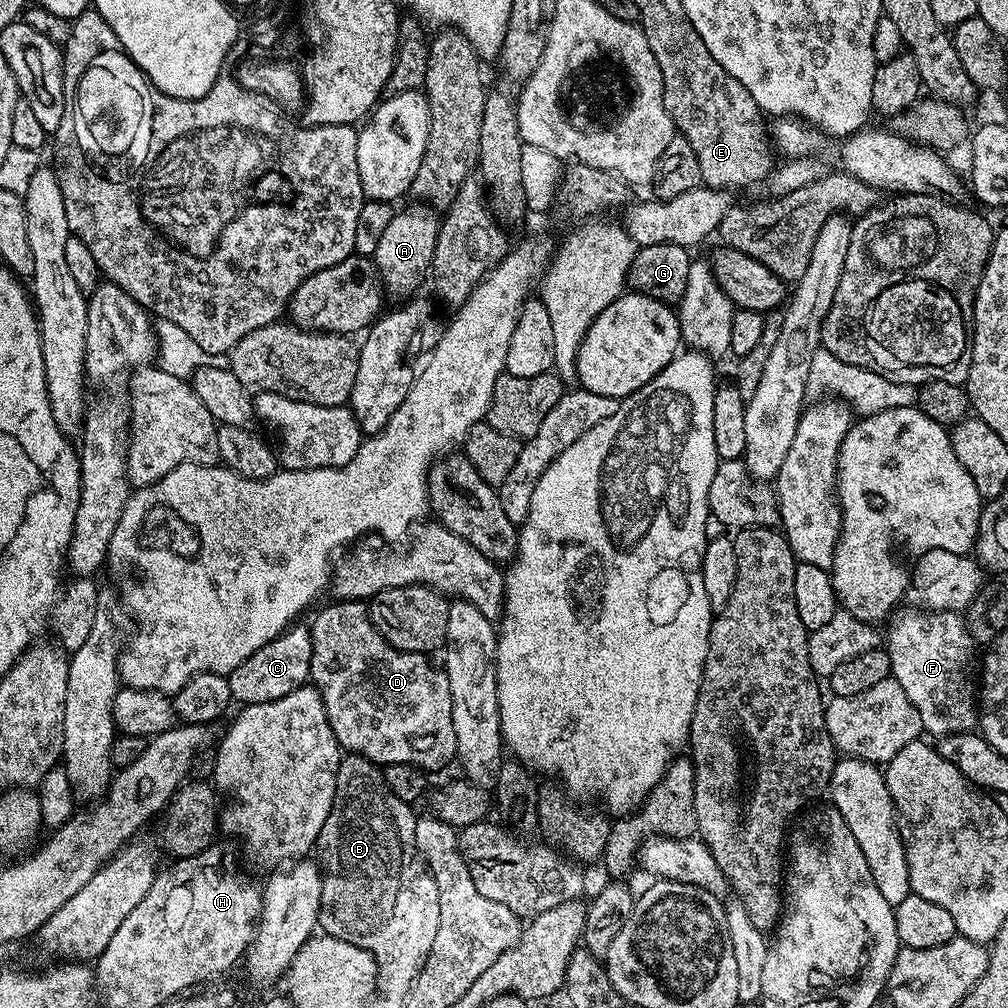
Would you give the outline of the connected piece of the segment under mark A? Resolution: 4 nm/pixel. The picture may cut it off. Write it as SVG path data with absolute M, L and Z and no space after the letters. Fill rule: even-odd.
M427 206L412 207L416 208L408 208L405 212L397 211L382 237L382 242L378 242L378 250L374 257L374 263L380 269L380 282L389 297L415 297L419 293L416 291L423 286L424 280L426 284L430 276L441 221L437 213Z

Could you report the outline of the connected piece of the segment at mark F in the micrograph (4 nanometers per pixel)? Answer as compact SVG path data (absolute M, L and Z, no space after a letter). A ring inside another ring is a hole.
M901 607L887 621L886 651L892 663L891 679L900 683L914 710L918 710L921 729L929 732L929 737L973 731L978 724L978 648L963 615L915 607Z

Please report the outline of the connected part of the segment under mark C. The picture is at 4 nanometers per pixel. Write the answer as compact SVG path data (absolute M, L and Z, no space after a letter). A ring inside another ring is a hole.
M289 627L279 636L275 636L266 646L254 650L254 654L250 654L250 658L246 658L242 666L228 673L230 694L237 705L247 706L274 702L278 698L286 698L286 694L305 687L309 683L312 675L310 670L312 633L307 627L296 627Z

